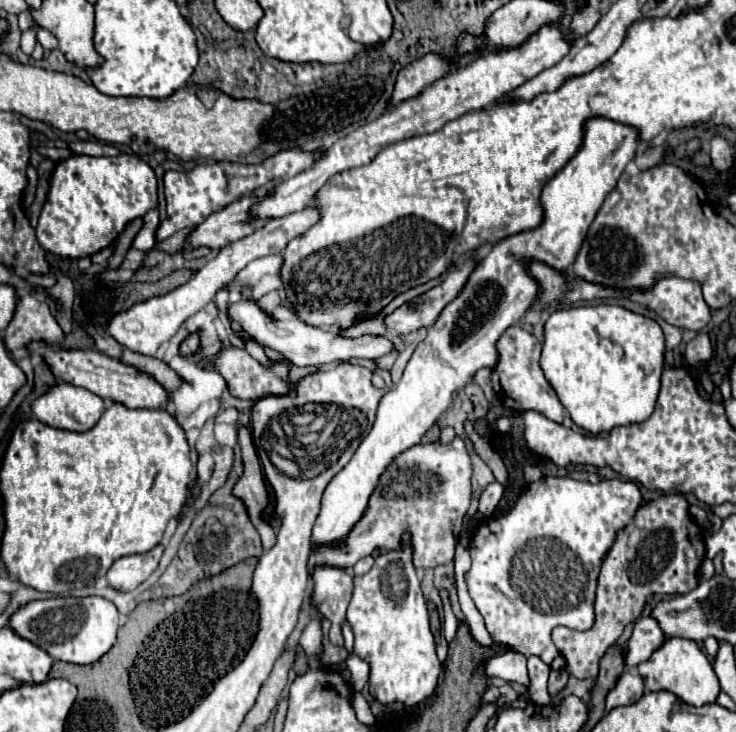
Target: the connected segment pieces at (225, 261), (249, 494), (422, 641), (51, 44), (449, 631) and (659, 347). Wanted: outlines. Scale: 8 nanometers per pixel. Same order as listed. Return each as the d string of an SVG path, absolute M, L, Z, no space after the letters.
M303 208L301 212L293 212L277 220L267 220L265 226L261 226L253 234L223 246L219 254L213 260L209 260L201 270L197 270L187 284L175 288L173 292L165 296L147 300L145 304L135 304L133 308L129 308L129 312L125 312L125 316L117 316L117 320L109 324L109 334L131 352L137 352L143 356L155 356L159 346L165 344L169 338L173 338L189 316L197 314L205 304L209 304L209 300L215 298L215 292L227 286L239 270L243 270L255 258L281 254L293 238L301 236L301 232L307 232L315 222L317 222L317 212L313 212L313 208Z
M243 428L239 432L239 444L241 444L241 452L243 452L245 472L243 472L243 476L237 482L233 492L235 492L235 496L239 496L247 504L249 516L251 516L255 528L261 534L263 548L269 550L277 542L277 534L263 514L269 506L269 490L267 490L267 484L265 484L265 478L263 478L263 470L261 470L261 464L259 464L257 452L253 448L249 428Z
M405 532L401 540L405 540L405 550L389 550L377 556L367 574L355 576L353 598L347 606L347 622L355 634L355 654L371 664L371 694L383 704L403 702L413 706L435 692L441 662L435 654L427 602L411 560L411 536Z
M39 30L39 32L37 32L37 42L39 42L45 50L55 50L55 48L57 48L57 38L55 38L51 32L45 32L45 30Z
M441 590L441 598L443 598L444 606L444 622L443 622L443 635L448 643L450 643L455 638L455 630L459 626L457 618L453 616L451 612L451 606L449 606L449 594L447 590Z
M597 304L597 306L555 310L545 322L545 342L541 358L543 358L545 378L557 392L571 420L585 432L599 434L599 432L609 432L617 426L643 422L653 414L665 362L663 352L665 352L665 338L655 320L639 316L621 306Z

